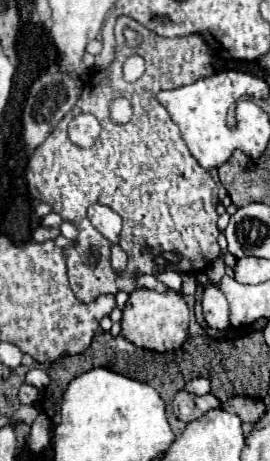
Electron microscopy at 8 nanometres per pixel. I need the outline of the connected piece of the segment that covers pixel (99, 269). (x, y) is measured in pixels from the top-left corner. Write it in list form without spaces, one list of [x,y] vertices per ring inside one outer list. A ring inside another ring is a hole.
[[[118,17],[114,63],[108,69],[96,71],[90,81],[86,81],[76,107],[56,125],[48,139],[36,147],[34,155],[30,157],[26,167],[30,195],[48,203],[54,213],[60,213],[66,221],[74,221],[80,229],[76,247],[64,249],[64,253],[68,257],[70,287],[82,303],[90,303],[104,293],[132,293],[140,287],[136,281],[132,281],[136,275],[152,275],[162,269],[158,265],[146,267],[146,253],[142,249],[148,249],[150,255],[164,251],[180,255],[180,263],[170,265],[168,269],[182,273],[200,273],[220,255],[220,247],[216,243],[219,187],[212,175],[190,155],[180,137],[178,125],[156,101],[156,93],[164,87],[181,87],[212,75],[214,69],[210,59],[208,47],[200,35],[164,39],[130,17]],[[124,27],[138,31],[142,35],[142,43],[136,47],[126,45]],[[134,53],[144,57],[146,71],[136,83],[126,83],[122,79],[122,63]],[[116,95],[124,95],[132,103],[134,115],[126,125],[114,125],[108,119],[108,103]],[[80,113],[96,115],[102,127],[100,137],[88,149],[70,143],[66,135],[68,121]],[[90,203],[104,203],[122,217],[122,233],[118,243],[128,255],[128,265],[122,275],[118,275],[118,271],[114,271],[110,265],[112,243],[100,231],[96,231],[86,217]],[[92,253],[98,253],[98,263],[94,265],[90,263]]]

